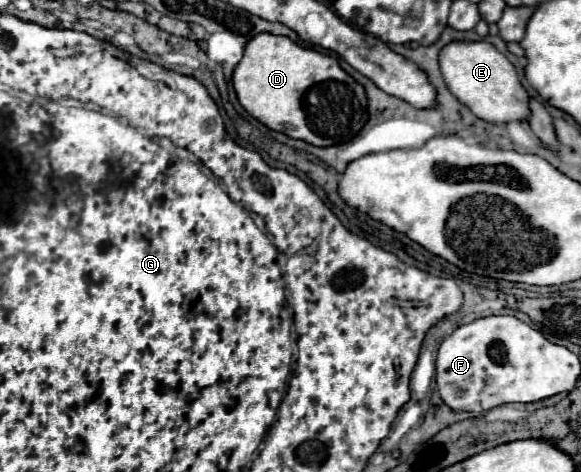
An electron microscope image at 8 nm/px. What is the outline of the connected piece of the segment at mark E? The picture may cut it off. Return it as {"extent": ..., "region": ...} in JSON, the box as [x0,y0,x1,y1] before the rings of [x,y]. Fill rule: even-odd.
{"extent":[438,41,530,123],"region":[[[450,41],[440,49],[438,55],[442,77],[456,95],[456,99],[468,109],[490,123],[508,123],[508,121],[524,121],[530,115],[528,109],[528,93],[522,87],[514,65],[492,45],[486,41]]]}

